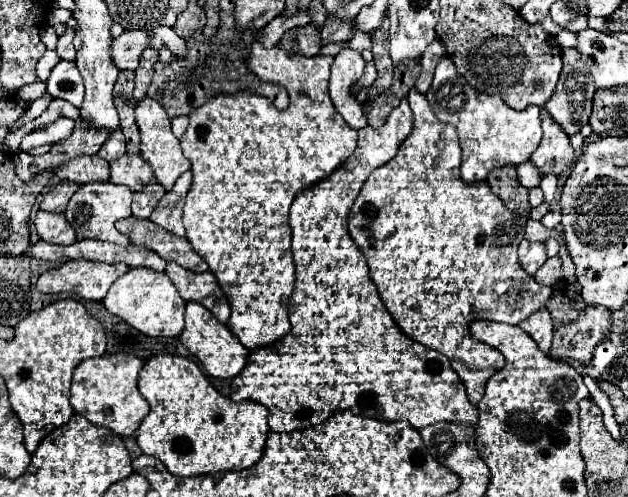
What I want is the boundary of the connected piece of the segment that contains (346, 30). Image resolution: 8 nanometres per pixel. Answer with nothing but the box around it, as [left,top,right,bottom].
[321,16,355,46]

